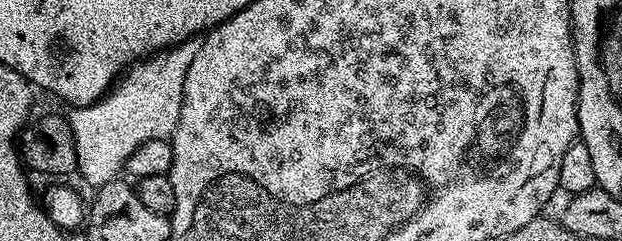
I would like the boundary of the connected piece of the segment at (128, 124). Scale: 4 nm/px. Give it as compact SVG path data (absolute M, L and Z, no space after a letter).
M195 38L186 39L175 46L167 48L165 51L156 51L155 54L147 56L146 59L140 59L139 62L131 64L123 72L121 78L112 86L111 90L103 96L97 103L92 103L90 107L84 107L81 111L81 146L78 146L77 161L79 162L78 174L83 175L87 183L92 183L92 188L98 189L106 183L114 183L120 178L121 172L126 168L127 159L133 154L138 147L150 139L167 139L175 132L177 121L181 117L181 105L183 104L183 90L185 89L185 73L189 73L189 65L193 65L193 57L197 57L198 42Z

